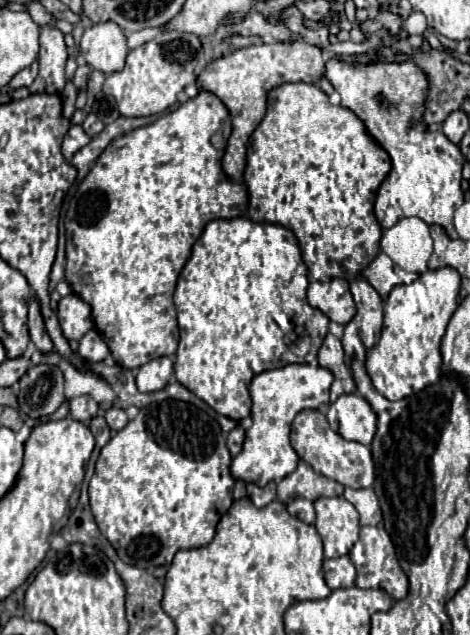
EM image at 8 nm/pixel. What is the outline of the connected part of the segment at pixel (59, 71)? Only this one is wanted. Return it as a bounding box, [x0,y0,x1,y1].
[29,24,67,92]

